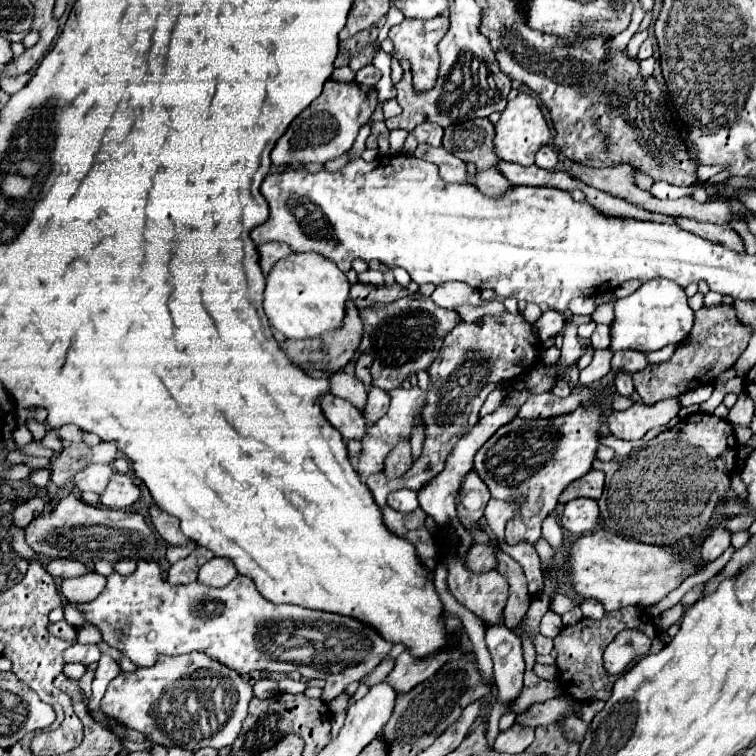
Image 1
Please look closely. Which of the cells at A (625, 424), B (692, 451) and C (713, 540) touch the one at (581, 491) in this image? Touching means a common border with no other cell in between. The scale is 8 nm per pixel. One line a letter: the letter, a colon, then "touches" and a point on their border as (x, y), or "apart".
A: apart
B: touches (604, 480)
C: apart

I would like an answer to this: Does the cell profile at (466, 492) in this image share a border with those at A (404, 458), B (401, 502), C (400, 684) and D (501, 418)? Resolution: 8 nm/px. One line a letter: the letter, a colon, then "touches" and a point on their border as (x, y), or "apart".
A: apart
B: apart
C: apart
D: touches (456, 505)

